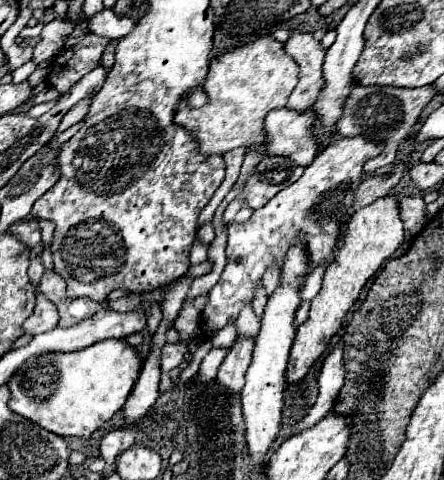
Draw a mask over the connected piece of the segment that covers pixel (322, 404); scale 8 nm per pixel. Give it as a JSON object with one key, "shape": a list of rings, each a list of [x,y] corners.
{"shape":[[[340,342],[330,350],[330,354],[324,360],[322,372],[318,376],[318,392],[320,394],[316,398],[316,404],[312,406],[308,416],[300,424],[294,426],[292,432],[296,434],[304,428],[310,428],[318,420],[322,420],[328,414],[328,410],[334,406],[342,386],[344,386],[344,366],[342,366],[342,342]]]}

